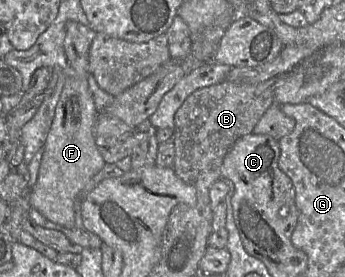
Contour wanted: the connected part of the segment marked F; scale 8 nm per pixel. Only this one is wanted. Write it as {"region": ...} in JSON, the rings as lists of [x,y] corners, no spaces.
{"region":[[[68,21],[65,28],[64,51],[69,64],[69,76],[65,81],[43,147],[38,179],[28,192],[28,199],[32,208],[51,222],[73,228],[76,198],[106,163],[95,143],[94,128],[98,111],[88,85],[89,50],[96,32],[76,21]]]}

